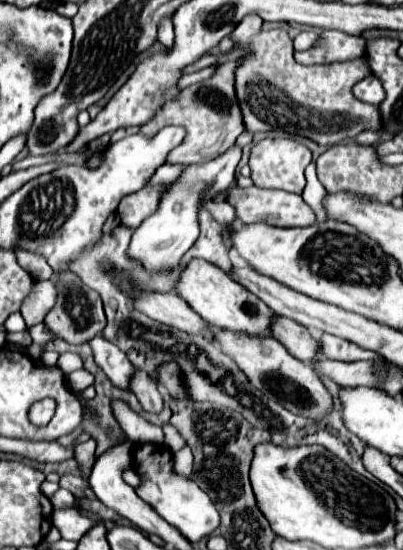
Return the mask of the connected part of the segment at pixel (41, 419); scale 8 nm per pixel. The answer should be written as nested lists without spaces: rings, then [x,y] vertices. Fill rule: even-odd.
[[[49,397],[43,399],[43,401],[33,403],[31,409],[29,409],[29,421],[31,421],[35,427],[47,425],[47,423],[51,421],[51,417],[55,415],[55,407],[57,407],[55,399],[49,399]]]

